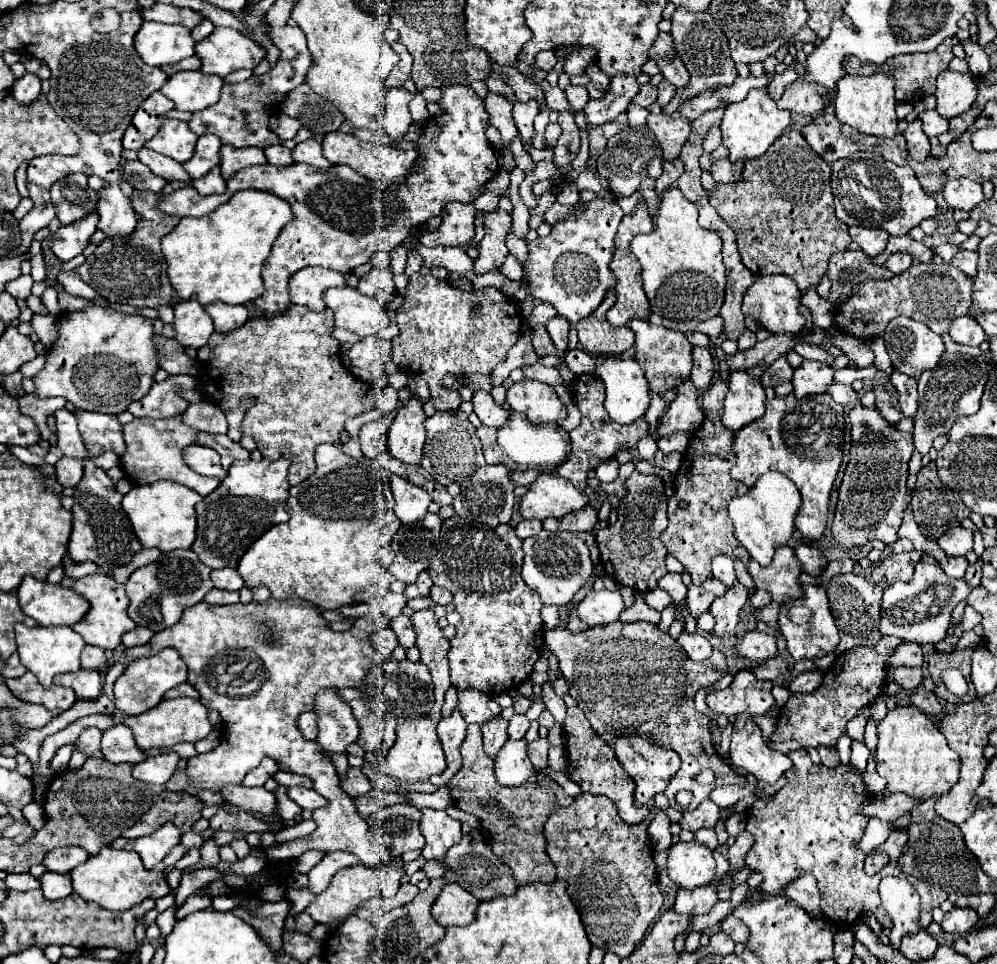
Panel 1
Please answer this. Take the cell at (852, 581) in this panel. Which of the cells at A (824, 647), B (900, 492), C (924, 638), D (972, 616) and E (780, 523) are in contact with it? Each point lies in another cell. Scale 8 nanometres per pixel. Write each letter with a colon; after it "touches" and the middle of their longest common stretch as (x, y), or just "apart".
A: touches (832, 617)
B: apart
C: touches (879, 613)
D: apart
E: apart

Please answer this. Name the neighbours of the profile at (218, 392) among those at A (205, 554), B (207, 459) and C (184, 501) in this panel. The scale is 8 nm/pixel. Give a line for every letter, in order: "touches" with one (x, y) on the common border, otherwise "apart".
A: touches (288, 468)
B: apart
C: apart

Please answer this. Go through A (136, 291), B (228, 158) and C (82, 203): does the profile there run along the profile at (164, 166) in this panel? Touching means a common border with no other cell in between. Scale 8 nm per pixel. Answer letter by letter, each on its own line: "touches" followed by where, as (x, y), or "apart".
A: touches (177, 180)
B: apart
C: apart

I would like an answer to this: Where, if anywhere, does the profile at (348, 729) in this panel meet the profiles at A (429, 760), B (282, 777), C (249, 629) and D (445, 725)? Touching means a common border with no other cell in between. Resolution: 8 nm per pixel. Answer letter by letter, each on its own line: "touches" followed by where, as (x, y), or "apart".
A: apart
B: apart
C: touches (319, 693)
D: apart

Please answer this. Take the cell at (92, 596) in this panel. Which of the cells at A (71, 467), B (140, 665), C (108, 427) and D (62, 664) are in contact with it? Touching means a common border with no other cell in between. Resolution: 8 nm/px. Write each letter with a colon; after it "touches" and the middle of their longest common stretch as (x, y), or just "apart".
A: apart
B: apart
C: apart
D: touches (80, 635)

